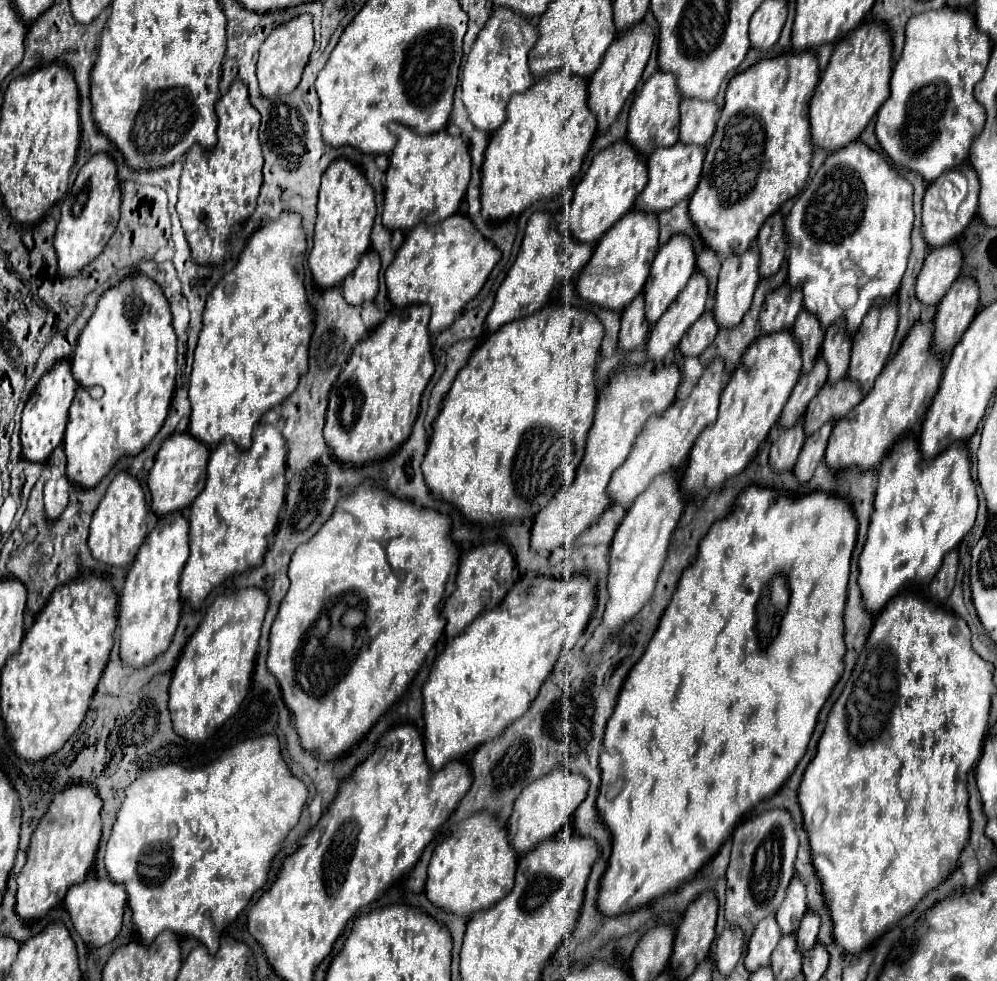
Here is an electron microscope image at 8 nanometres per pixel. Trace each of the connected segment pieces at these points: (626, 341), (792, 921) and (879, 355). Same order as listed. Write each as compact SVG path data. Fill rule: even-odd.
M639 293L621 313L621 331L619 345L625 351L639 347L649 335L649 321L645 317L645 297Z
M795 875L787 887L785 899L781 907L777 909L777 923L783 931L783 935L795 933L803 915L807 913L807 899L805 899L805 881Z
M878 299L864 317L859 331L853 335L853 351L851 351L851 365L849 365L847 377L851 377L851 379L855 377L859 381L863 395L867 395L871 391L877 375L881 373L883 365L889 359L895 329L897 329L897 319L899 319L899 309L897 309L895 299L888 301Z

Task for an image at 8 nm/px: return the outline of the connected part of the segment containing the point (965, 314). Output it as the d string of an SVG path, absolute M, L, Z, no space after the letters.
M959 277L937 305L933 351L951 351L973 321L979 305L979 287L973 277Z

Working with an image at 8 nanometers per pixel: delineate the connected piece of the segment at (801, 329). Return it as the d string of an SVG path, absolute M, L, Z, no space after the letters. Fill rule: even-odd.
M803 309L795 319L793 335L795 335L797 343L801 345L803 373L807 373L807 371L811 371L815 359L819 357L821 343L823 343L823 337L825 337L825 327L821 325L821 321L813 313Z

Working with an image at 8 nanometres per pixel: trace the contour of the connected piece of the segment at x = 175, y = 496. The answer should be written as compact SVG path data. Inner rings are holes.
M173 433L159 449L155 457L155 465L149 471L149 491L151 491L151 507L157 515L167 515L171 511L181 511L193 503L193 499L203 491L205 471L209 463L209 447L195 439L191 433Z

